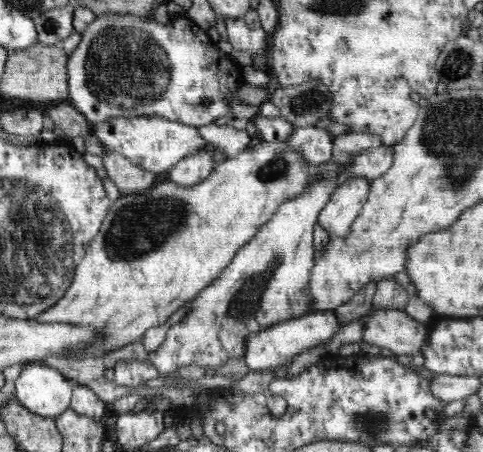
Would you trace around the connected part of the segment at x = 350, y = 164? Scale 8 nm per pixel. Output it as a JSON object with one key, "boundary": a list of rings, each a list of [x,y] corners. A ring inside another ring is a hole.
{"boundary":[[[377,146],[337,159],[339,183],[363,176],[371,183],[381,177],[392,163],[392,146]]]}

